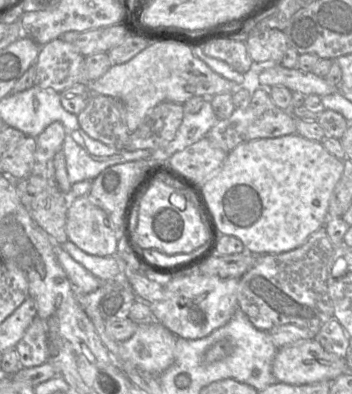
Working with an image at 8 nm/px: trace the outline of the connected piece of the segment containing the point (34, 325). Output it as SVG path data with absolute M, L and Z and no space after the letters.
M38 316L26 329L16 345L22 367L30 368L44 364L48 360L47 326Z

